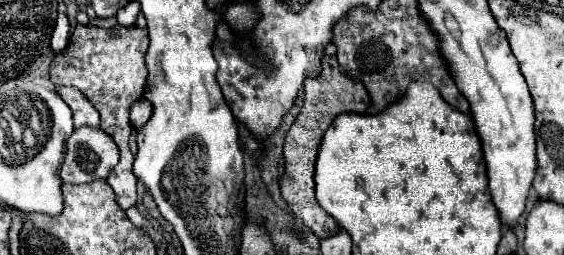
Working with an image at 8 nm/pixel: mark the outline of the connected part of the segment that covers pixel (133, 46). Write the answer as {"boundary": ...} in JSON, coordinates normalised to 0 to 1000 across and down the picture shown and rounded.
{"boundary":[[[138,98],[128,129],[124,176],[103,208],[89,255],[89,318],[96,333],[128,333],[142,349],[163,412],[177,435],[177,498],[202,545],[213,584],[213,639],[195,671],[191,718],[206,757],[206,796],[223,827],[241,804],[241,694],[234,678],[238,608],[227,576],[234,482],[227,467],[230,420],[255,373],[262,302],[255,208],[262,200],[262,122],[248,106],[177,114],[167,98]]]}

